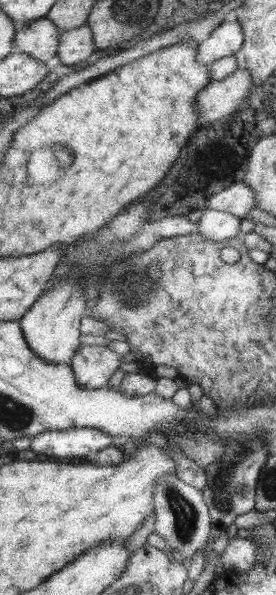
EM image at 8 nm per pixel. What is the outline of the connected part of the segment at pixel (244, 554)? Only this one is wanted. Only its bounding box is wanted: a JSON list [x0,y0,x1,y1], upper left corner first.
[221,536,257,571]

